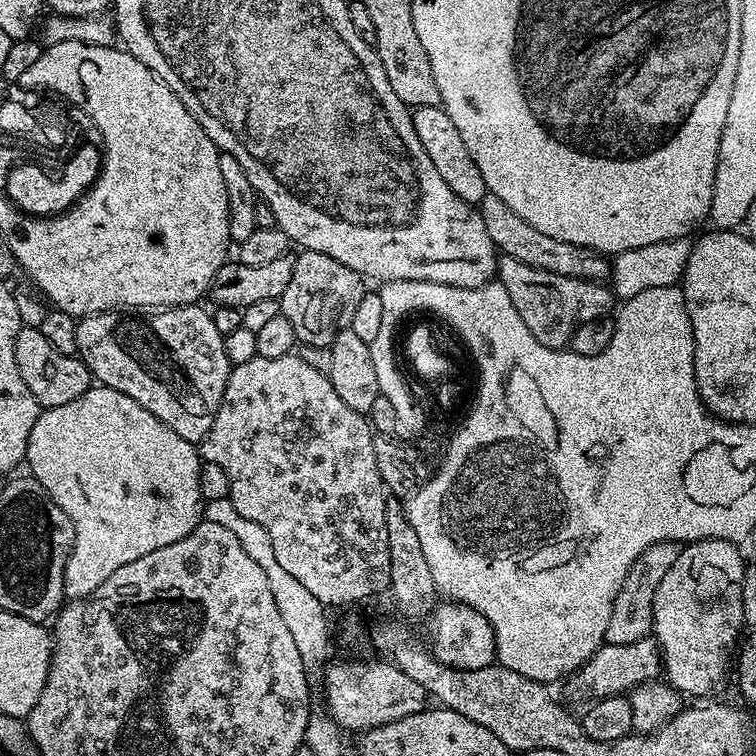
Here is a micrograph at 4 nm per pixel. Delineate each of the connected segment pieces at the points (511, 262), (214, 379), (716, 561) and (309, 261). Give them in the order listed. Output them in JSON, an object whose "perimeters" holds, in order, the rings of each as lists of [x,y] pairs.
{"perimeters":[[[[501,255],[498,260],[498,282],[506,286],[506,294],[510,294],[510,302],[514,302],[514,310],[518,310],[530,334],[534,334],[534,338],[538,338],[538,342],[547,348],[567,349],[574,330],[578,330],[582,322],[608,316],[614,308],[612,289],[607,283],[570,278],[566,274],[526,266],[526,262],[518,262],[518,258],[506,255]]],[[[194,303],[182,304],[178,308],[137,312],[95,312],[79,317],[76,325],[76,351],[84,365],[92,371],[93,377],[103,387],[118,390],[126,394],[126,398],[134,398],[138,406],[150,410],[150,414],[170,426],[174,434],[195,445],[199,445],[200,441],[206,438],[214,422],[214,414],[218,414],[218,406],[222,402],[230,371],[224,349],[224,336],[218,326],[214,326],[212,312],[200,307],[204,306]]],[[[695,540],[693,544],[683,545],[677,554],[677,561],[654,594],[651,635],[660,645],[662,672],[667,682],[688,698],[710,695],[727,678],[728,667],[731,664],[733,667],[734,653],[746,628],[742,610],[746,561],[736,548],[739,547],[731,540]]],[[[307,250],[299,254],[295,257],[294,274],[290,274],[290,282],[279,298],[280,311],[294,326],[301,345],[324,350],[338,332],[351,325],[354,310],[358,310],[358,302],[362,302],[366,291],[365,281],[350,266],[342,266],[342,262],[326,254]]]]}

